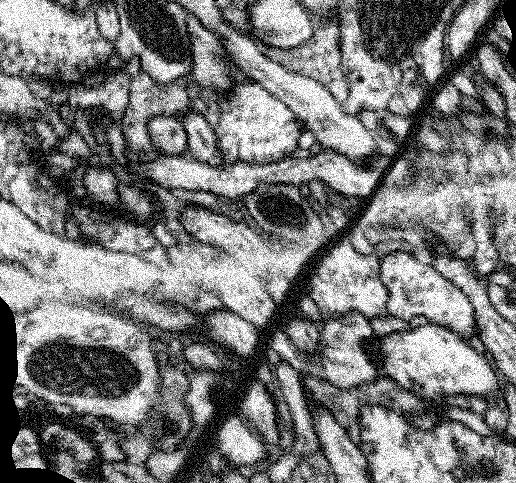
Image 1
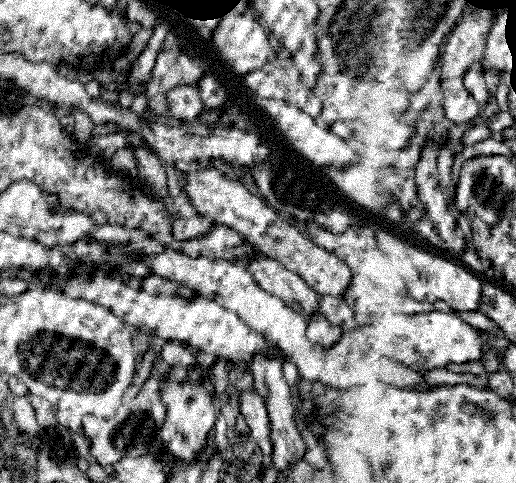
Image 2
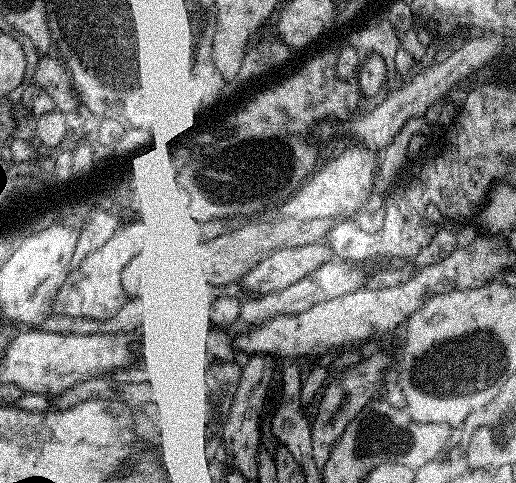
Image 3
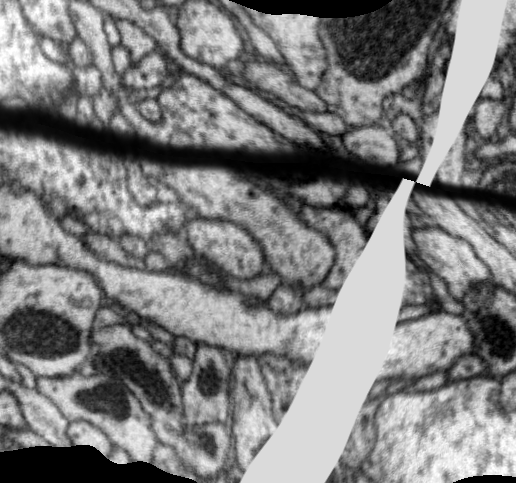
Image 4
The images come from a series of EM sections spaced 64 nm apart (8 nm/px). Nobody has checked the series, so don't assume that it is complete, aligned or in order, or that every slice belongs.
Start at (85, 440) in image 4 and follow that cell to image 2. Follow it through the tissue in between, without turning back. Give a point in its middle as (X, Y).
(145, 476)

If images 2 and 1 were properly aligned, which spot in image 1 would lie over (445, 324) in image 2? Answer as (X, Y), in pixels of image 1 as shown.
(430, 344)

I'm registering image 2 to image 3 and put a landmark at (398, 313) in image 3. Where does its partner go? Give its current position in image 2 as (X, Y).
(141, 317)

